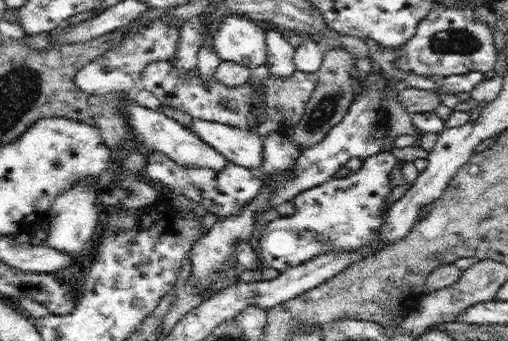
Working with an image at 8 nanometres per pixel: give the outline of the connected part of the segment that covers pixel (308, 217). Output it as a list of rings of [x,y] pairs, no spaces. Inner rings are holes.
[[[381,151],[369,158],[362,160],[362,166],[359,170],[353,172],[345,178],[333,178],[329,182],[323,182],[310,190],[301,192],[293,198],[295,205],[295,214],[292,216],[275,218],[267,224],[261,232],[259,249],[262,253],[265,268],[275,268],[283,272],[288,268],[315,260],[321,254],[333,254],[339,252],[357,252],[359,250],[364,258],[377,254],[379,252],[379,234],[380,228],[387,220],[387,198],[392,192],[390,184],[390,175],[395,166],[397,158],[391,151]]]

